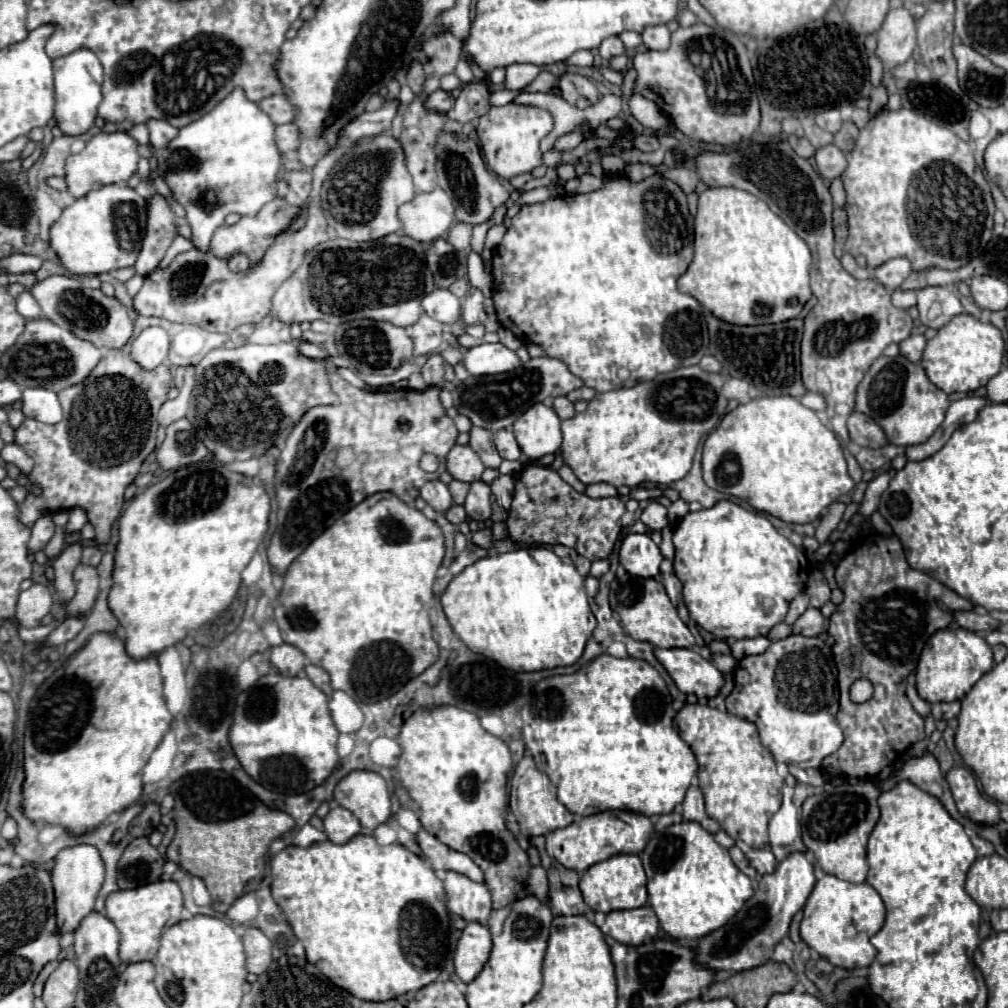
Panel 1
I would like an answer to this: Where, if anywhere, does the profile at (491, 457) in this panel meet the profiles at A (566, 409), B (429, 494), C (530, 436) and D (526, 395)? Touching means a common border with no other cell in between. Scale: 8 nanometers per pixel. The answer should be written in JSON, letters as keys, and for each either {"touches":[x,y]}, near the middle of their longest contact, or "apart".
{"A":"apart","B":"apart","C":"apart","D":{"touches":[483,427]}}

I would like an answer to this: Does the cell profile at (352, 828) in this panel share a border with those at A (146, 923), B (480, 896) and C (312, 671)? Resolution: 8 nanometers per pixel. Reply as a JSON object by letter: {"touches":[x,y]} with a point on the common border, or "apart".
{"A":"apart","B":"apart","C":"apart"}

